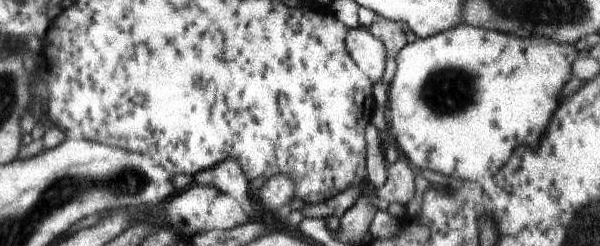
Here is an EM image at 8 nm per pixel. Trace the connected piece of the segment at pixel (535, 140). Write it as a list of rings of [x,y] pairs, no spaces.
[[[461,23],[454,29],[439,33],[431,38],[417,38],[413,43],[407,43],[396,56],[396,71],[388,86],[388,106],[389,114],[391,114],[391,134],[395,136],[397,148],[403,154],[403,158],[415,168],[425,168],[425,170],[433,170],[439,172],[443,176],[451,176],[451,178],[459,178],[459,180],[471,180],[471,182],[483,182],[489,180],[491,176],[495,176],[495,172],[499,172],[509,156],[513,154],[515,146],[517,146],[517,138],[519,138],[519,146],[537,146],[555,108],[559,106],[559,100],[563,100],[561,92],[563,86],[573,78],[572,64],[576,63],[579,58],[578,51],[573,45],[562,45],[554,43],[551,39],[538,37],[516,37],[514,34],[505,34],[504,32],[487,30],[484,28],[472,27],[466,23]]]

